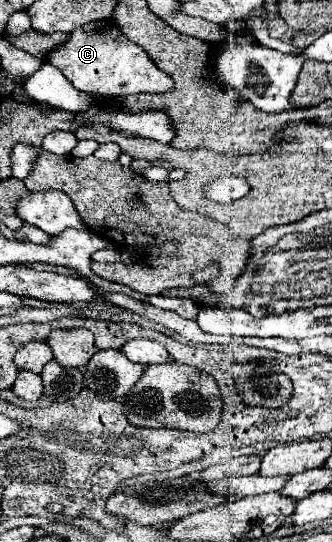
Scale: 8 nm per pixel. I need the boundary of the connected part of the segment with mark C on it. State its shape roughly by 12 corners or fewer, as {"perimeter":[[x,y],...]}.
{"perimeter":[[111,20],[51,52],[77,90],[163,93],[173,80]]}

